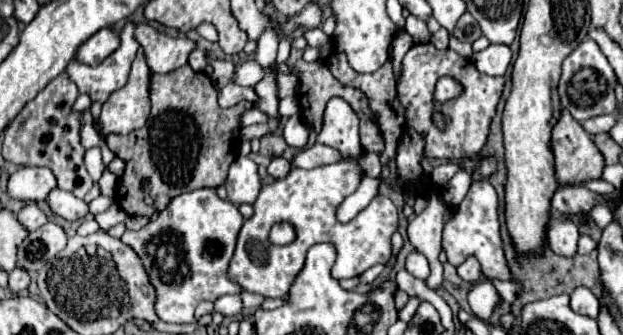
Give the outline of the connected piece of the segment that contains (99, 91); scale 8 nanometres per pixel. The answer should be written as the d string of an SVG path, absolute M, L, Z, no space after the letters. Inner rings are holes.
M133 22L123 26L119 32L121 46L103 60L103 66L85 66L79 64L77 60L71 60L67 66L69 78L77 84L81 92L87 92L91 100L105 102L111 92L123 88L127 84L127 76L131 70L131 62L135 60L135 52L139 48L135 40L135 28L137 24Z

